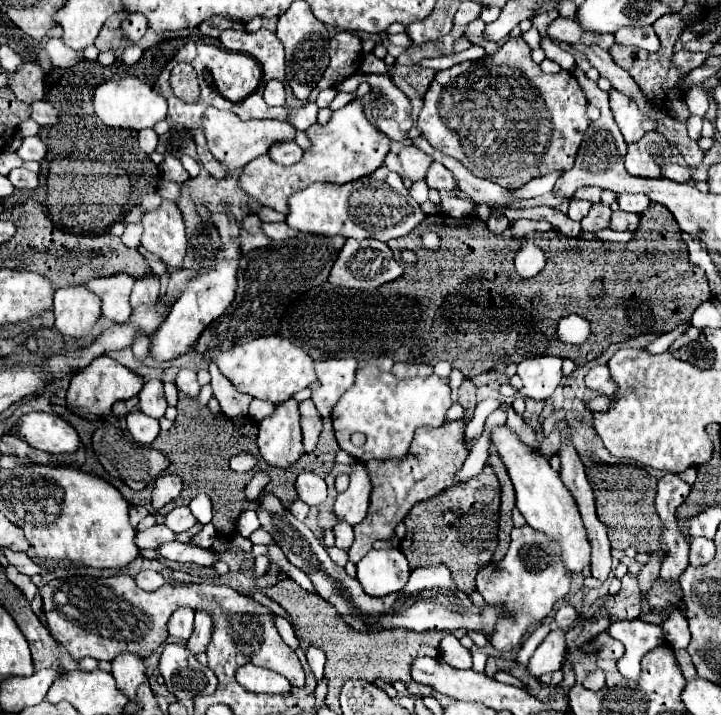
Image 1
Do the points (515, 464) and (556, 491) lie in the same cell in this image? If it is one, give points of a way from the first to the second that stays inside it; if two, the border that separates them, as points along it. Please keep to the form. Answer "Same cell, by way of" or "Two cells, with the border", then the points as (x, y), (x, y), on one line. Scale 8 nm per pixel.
Same cell, by way of (538, 475)

